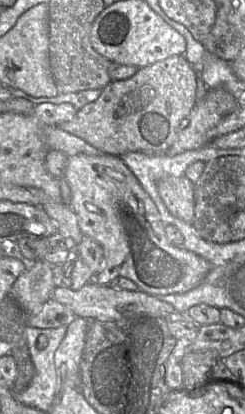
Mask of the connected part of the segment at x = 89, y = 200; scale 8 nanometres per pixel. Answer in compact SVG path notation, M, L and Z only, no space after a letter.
M107 153L96 156L84 154L68 156L64 179L70 188L68 205L77 216L82 234L95 239L104 249L104 265L95 275L93 279L95 283L108 285L117 277L125 277L135 282L141 291L149 295L164 296L186 293L204 280L211 269L211 264L183 246L176 246L169 241L165 233L166 223L162 221L155 203L121 157Z

